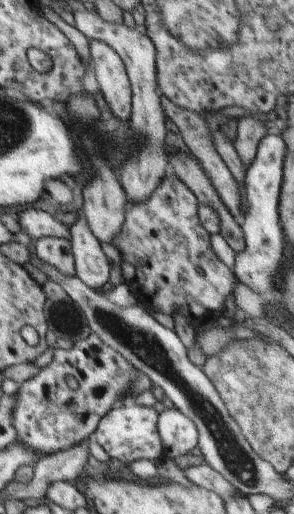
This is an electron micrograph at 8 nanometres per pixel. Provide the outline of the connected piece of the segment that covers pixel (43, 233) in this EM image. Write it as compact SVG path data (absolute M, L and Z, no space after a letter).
M23 210L19 213L17 221L21 225L22 231L36 242L43 237L59 237L69 240L72 237L69 228L59 219L42 210Z

